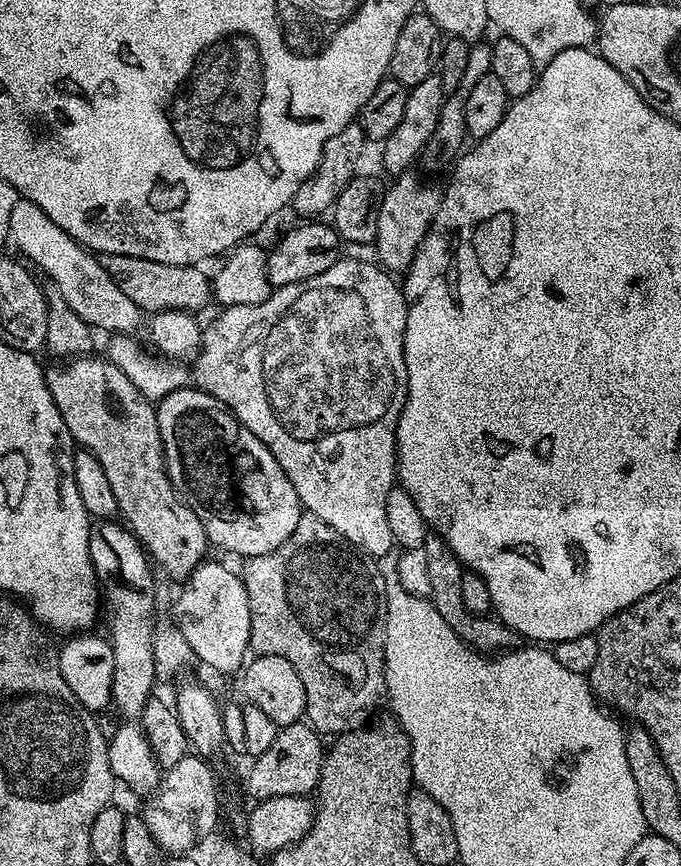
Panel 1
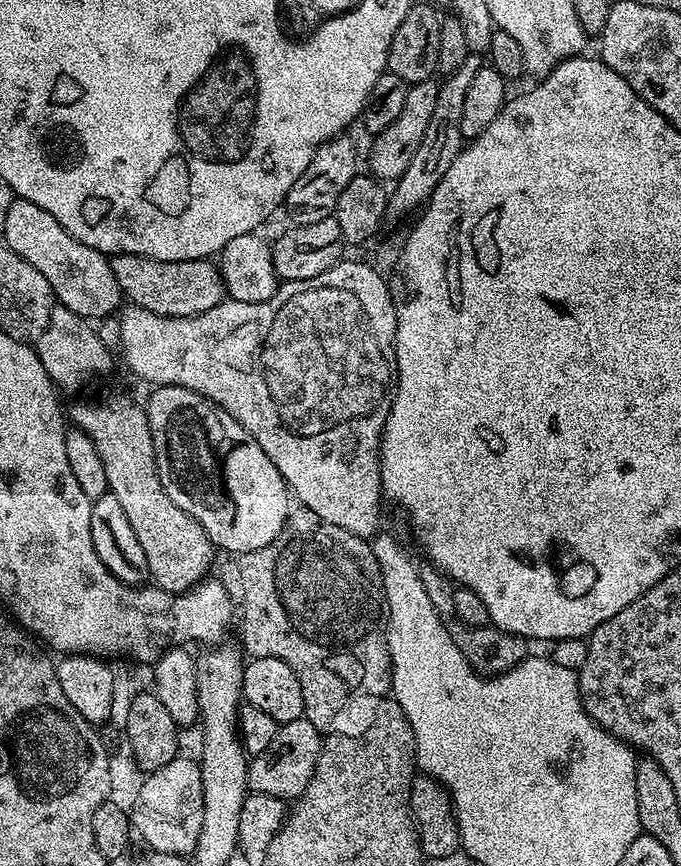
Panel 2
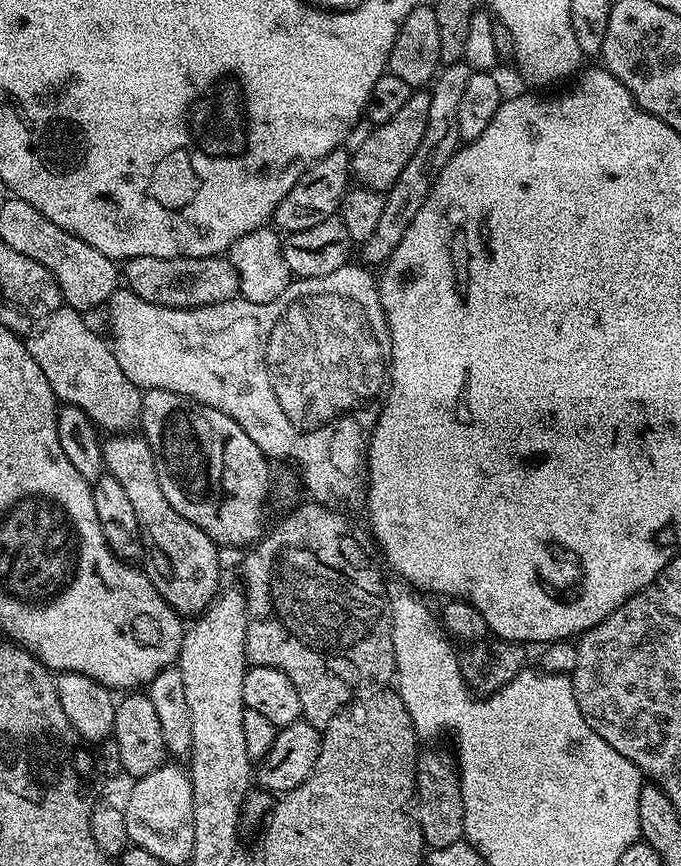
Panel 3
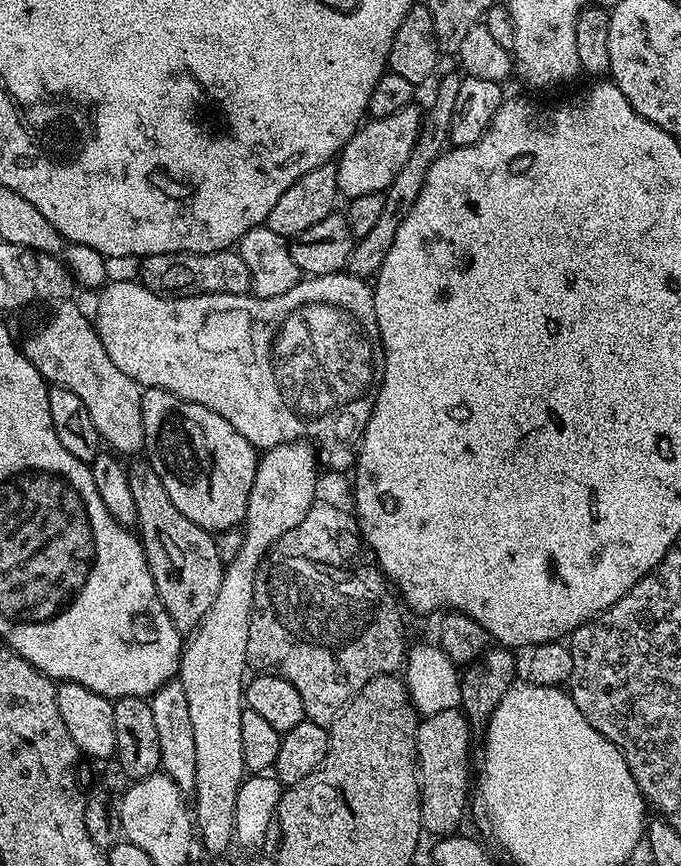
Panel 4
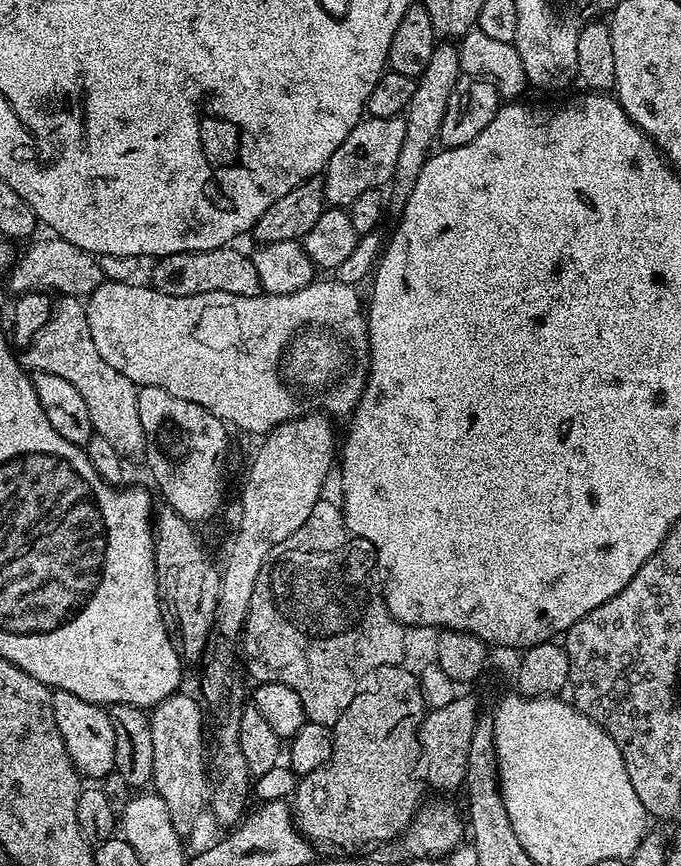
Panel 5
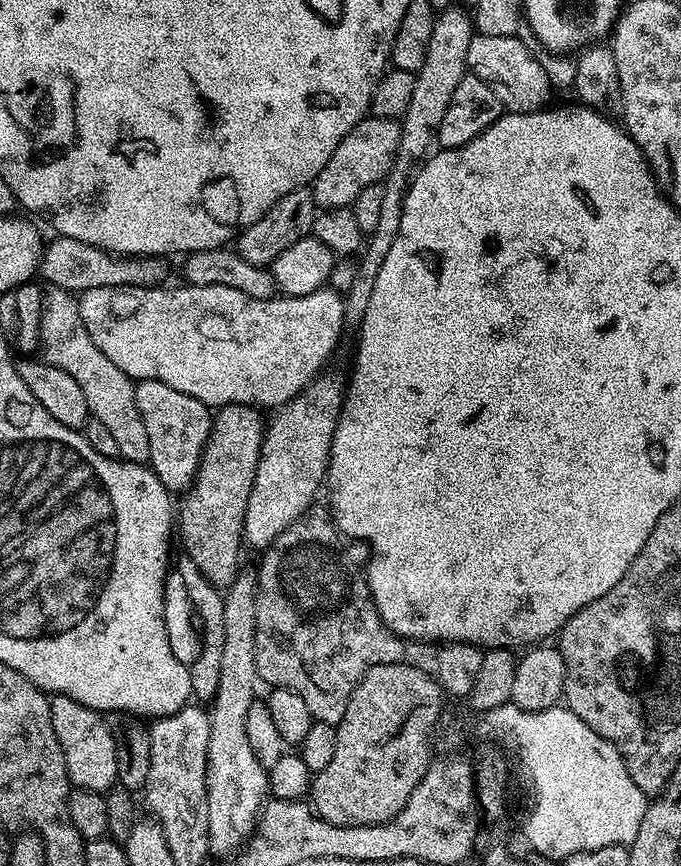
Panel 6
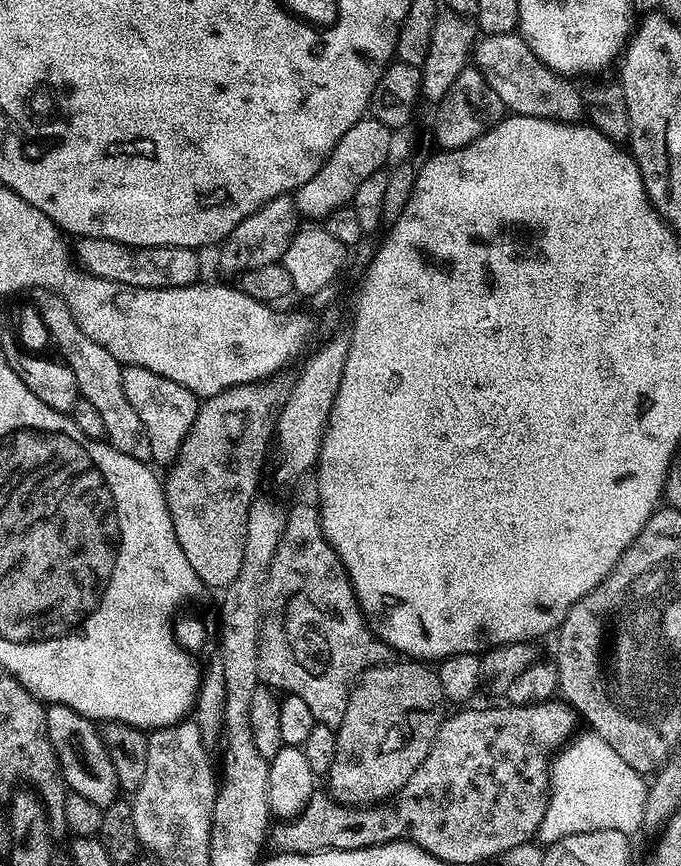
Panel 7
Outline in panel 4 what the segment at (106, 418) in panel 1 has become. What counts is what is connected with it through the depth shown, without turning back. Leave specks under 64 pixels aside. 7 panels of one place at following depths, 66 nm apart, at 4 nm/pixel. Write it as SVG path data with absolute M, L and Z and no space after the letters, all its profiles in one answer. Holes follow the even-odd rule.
M140 462L127 471L130 494L134 494L136 507L135 523L140 524L138 535L154 578L161 609L181 634L191 634L196 631L202 618L206 618L206 610L210 610L218 595L218 586L222 586L225 557L220 557L217 537L190 522L190 518L186 518L186 514L182 514L182 510L170 502L170 494L166 494L162 478L154 474L148 463Z

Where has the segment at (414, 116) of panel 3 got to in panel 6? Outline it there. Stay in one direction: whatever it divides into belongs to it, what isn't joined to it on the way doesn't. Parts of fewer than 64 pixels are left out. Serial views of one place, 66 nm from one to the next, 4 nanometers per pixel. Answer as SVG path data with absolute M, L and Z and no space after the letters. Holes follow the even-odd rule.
M369 115L360 120L342 142L338 142L338 150L330 154L330 162L322 166L310 187L312 198L316 201L317 209L347 208L366 190L366 186L379 184L387 176L398 150L400 141L400 124L381 116Z

